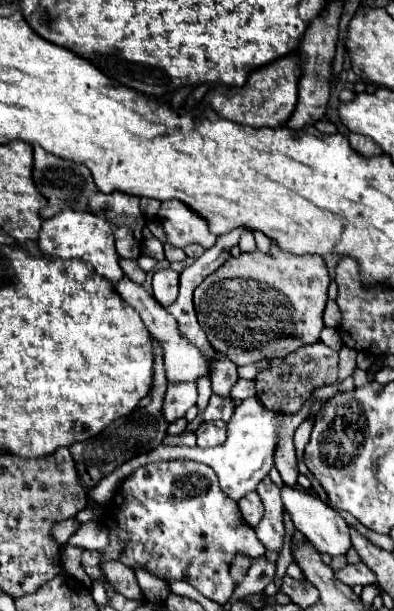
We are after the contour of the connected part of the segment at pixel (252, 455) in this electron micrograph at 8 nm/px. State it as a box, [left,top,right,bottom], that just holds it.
[92,398,278,504]

